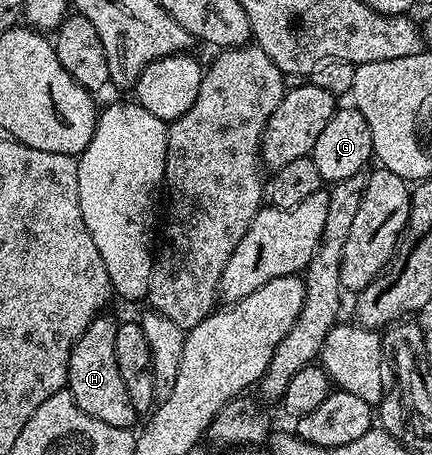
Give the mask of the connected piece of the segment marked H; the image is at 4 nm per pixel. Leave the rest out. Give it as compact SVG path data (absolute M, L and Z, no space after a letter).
M106 316L96 318L74 344L66 384L80 411L92 415L92 419L100 419L100 423L108 423L108 427L129 429L135 424L134 420L139 420L140 414L132 407L124 379L120 379L120 367L116 367L116 331L119 322Z

